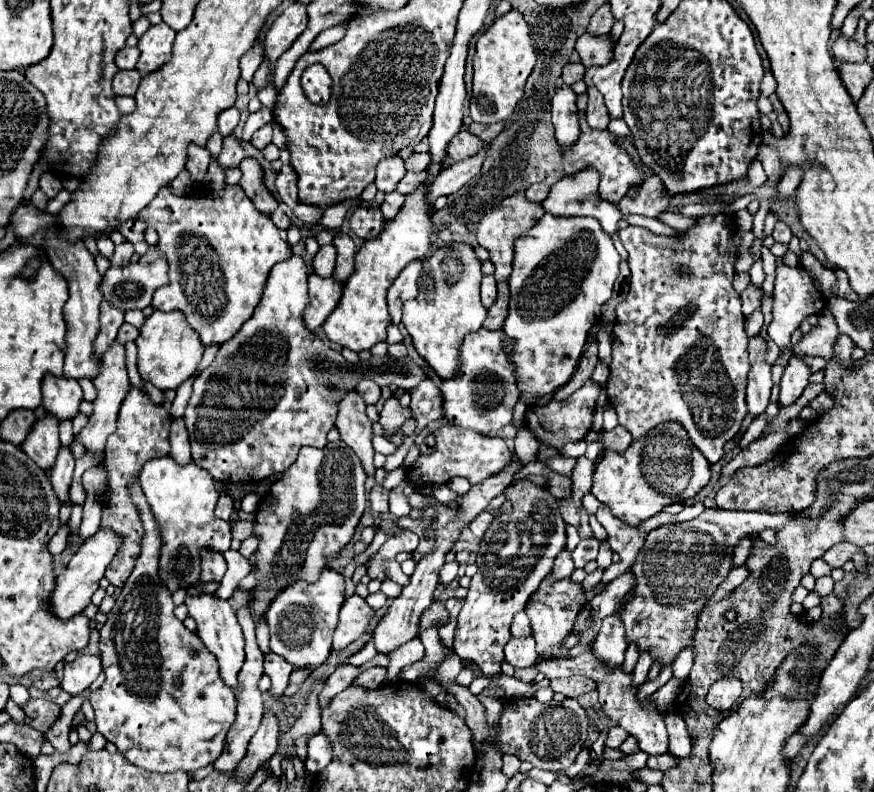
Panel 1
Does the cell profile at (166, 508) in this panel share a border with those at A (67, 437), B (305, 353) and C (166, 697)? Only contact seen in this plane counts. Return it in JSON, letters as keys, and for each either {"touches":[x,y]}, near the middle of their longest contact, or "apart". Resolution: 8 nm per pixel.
{"A":"apart","B":{"touches":[203,470]},"C":{"touches":[159,536]}}

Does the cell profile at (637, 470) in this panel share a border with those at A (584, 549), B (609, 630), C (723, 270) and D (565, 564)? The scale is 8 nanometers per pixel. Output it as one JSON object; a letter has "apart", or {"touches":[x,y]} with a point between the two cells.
{"A":"apart","B":"apart","C":{"touches":[686,433]},"D":"apart"}

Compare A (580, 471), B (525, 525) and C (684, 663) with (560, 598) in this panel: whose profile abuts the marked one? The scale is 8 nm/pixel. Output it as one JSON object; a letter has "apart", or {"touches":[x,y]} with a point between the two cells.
{"A":"apart","B":{"touches":[534,592]},"C":"apart"}

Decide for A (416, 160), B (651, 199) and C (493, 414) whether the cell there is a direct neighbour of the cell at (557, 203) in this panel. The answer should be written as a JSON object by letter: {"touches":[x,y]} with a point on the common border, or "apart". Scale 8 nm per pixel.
{"A":"apart","B":{"touches":[618,209]},"C":"apart"}

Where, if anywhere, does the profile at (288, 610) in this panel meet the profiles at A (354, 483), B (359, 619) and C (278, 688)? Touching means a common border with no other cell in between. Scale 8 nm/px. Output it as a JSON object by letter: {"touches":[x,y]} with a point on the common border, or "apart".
{"A":{"touches":[290,586]},"B":{"touches":[336,624]},"C":{"touches":[283,658]}}

